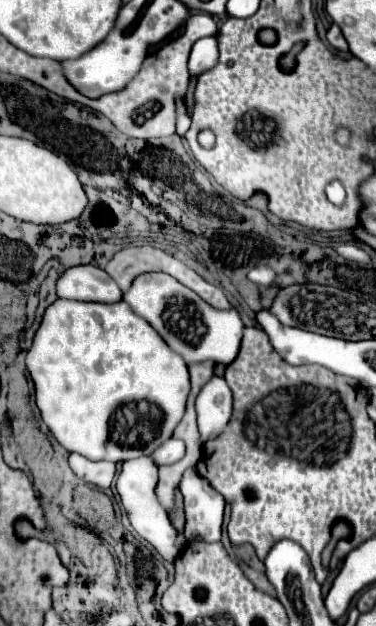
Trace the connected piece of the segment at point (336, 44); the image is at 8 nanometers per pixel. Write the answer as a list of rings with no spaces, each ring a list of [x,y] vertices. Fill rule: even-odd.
[[[334,23],[330,29],[328,29],[328,41],[330,41],[330,45],[334,47],[334,49],[338,49],[338,51],[348,51],[348,45],[346,45],[346,39],[344,39],[344,35],[342,35],[342,31],[340,31],[340,27]]]

